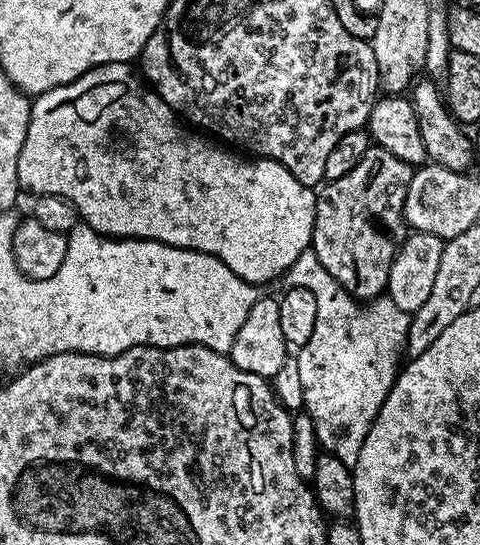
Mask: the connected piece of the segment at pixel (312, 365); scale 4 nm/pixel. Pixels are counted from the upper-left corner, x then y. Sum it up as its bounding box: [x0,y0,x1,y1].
[286,250,408,464]

